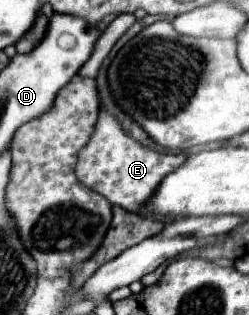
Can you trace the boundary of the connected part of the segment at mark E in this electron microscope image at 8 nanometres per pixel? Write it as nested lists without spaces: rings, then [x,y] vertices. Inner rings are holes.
[[[104,107],[98,111],[98,121],[94,125],[94,133],[80,149],[76,169],[78,179],[88,189],[104,195],[112,205],[120,205],[128,211],[136,211],[144,215],[144,205],[150,201],[154,191],[158,189],[162,177],[178,169],[186,161],[186,155],[170,155],[170,153],[158,153],[150,147],[144,147],[136,139],[132,139],[120,125],[120,121],[110,115]]]

